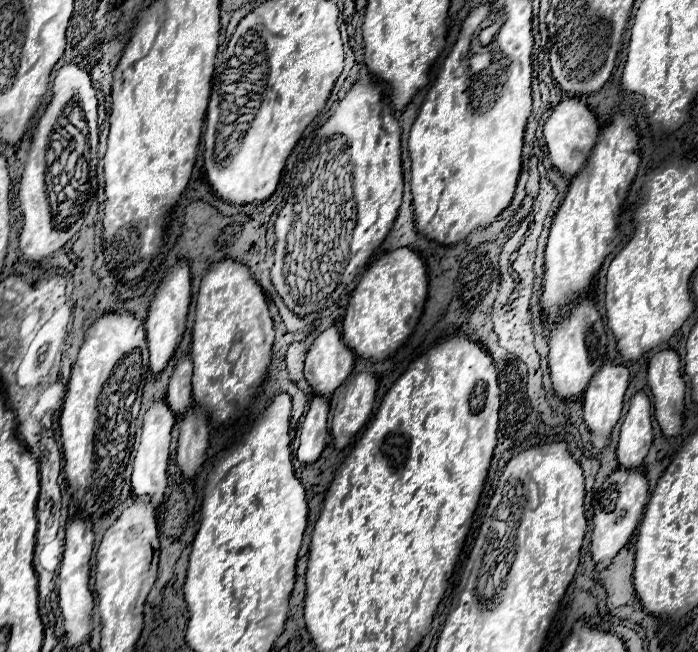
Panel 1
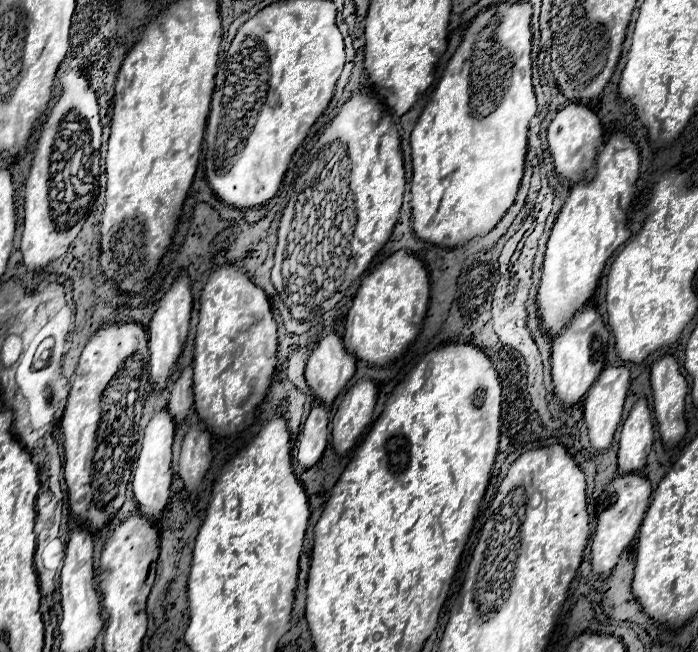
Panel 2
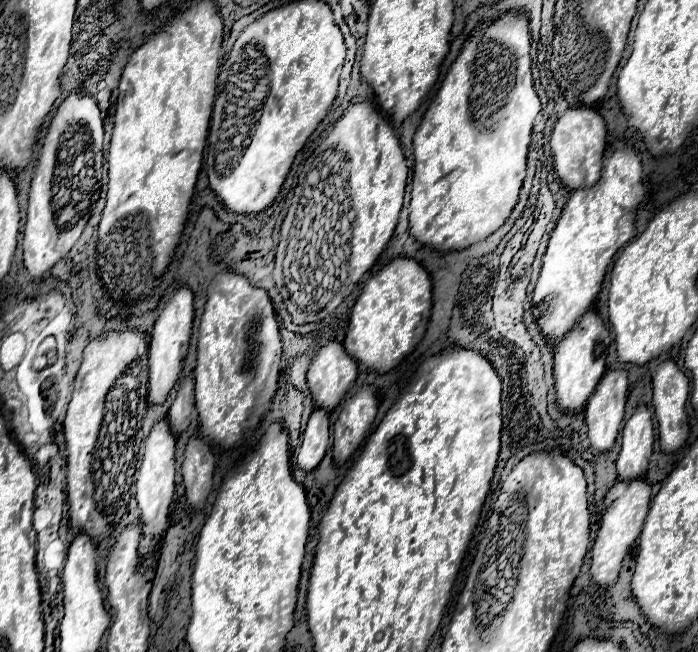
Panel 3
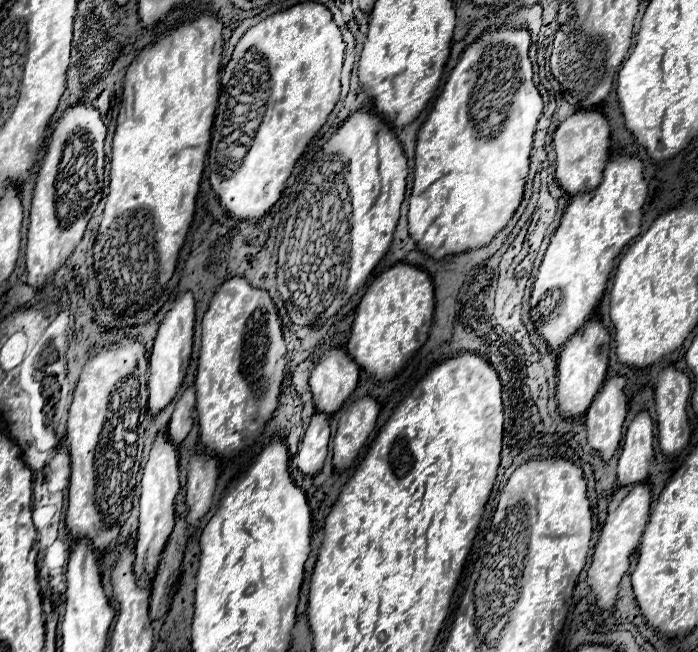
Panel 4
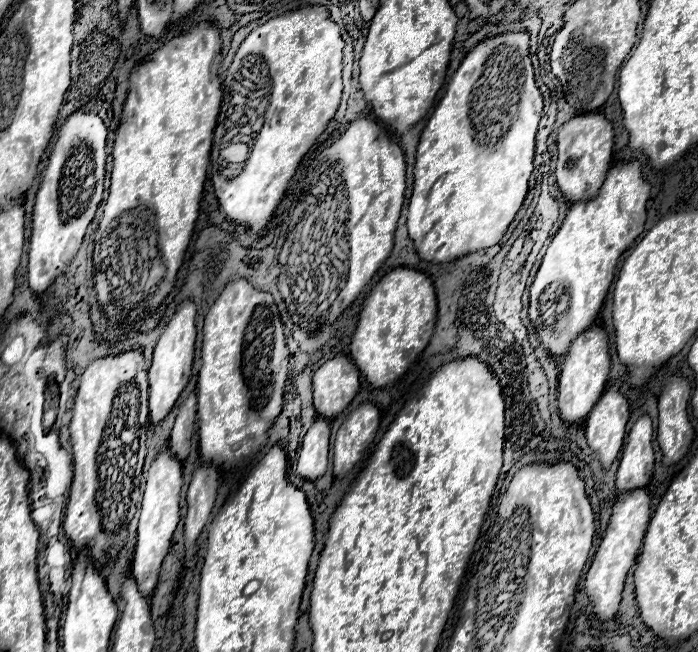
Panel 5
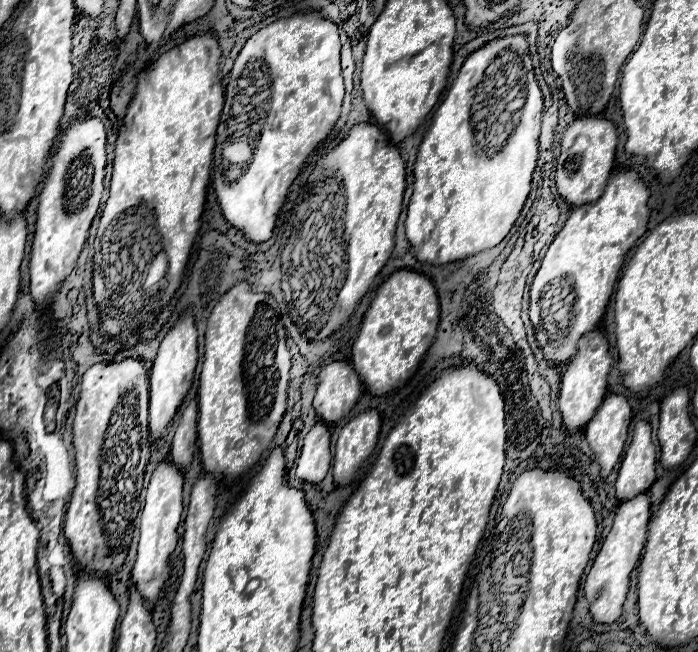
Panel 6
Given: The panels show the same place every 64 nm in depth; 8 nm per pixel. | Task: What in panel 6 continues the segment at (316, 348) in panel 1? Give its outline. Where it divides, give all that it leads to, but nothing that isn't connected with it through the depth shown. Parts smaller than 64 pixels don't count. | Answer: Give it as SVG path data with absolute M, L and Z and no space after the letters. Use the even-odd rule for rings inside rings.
M332 362L318 374L314 408L324 422L338 422L356 404L362 394L358 374L348 362Z

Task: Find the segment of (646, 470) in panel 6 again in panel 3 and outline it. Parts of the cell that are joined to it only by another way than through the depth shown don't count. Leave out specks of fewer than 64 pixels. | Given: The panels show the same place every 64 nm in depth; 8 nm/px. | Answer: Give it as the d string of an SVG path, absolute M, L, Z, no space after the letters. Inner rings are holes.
M638 406L622 430L622 450L618 456L618 480L642 476L654 444L652 416L646 406Z

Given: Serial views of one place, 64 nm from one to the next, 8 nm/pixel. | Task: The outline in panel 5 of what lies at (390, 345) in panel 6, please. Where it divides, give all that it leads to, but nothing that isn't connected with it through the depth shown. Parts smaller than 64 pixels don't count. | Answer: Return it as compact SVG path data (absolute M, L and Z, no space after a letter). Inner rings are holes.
M396 268L380 278L364 300L356 332L350 342L350 356L374 388L398 382L430 342L436 324L436 294L432 280L422 272Z

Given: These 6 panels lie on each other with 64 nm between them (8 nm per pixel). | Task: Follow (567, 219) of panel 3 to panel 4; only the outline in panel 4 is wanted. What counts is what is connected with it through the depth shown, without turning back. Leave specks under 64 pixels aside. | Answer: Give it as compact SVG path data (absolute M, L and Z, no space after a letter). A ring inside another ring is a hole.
M614 154L606 164L602 184L592 192L580 192L570 198L560 226L542 258L530 302L540 316L534 320L536 330L552 350L560 348L574 330L580 330L598 306L614 268L614 258L640 234L646 194L648 184L642 178L642 162L632 156Z

